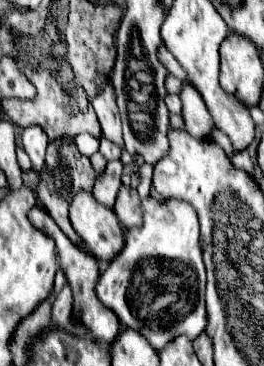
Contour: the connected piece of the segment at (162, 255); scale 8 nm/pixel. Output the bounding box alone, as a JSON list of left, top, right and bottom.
[96,197,206,349]

